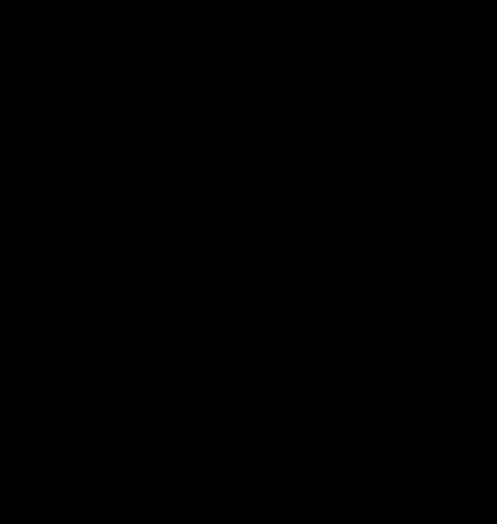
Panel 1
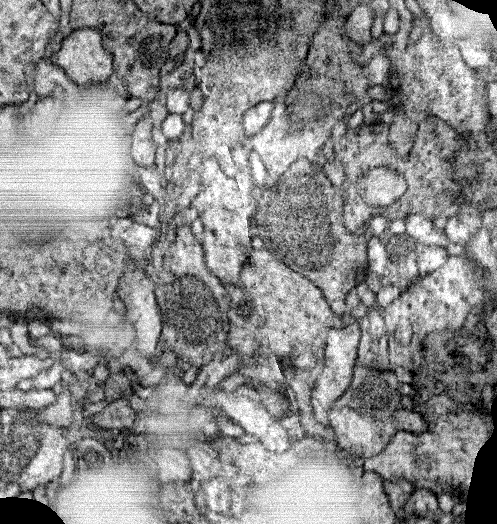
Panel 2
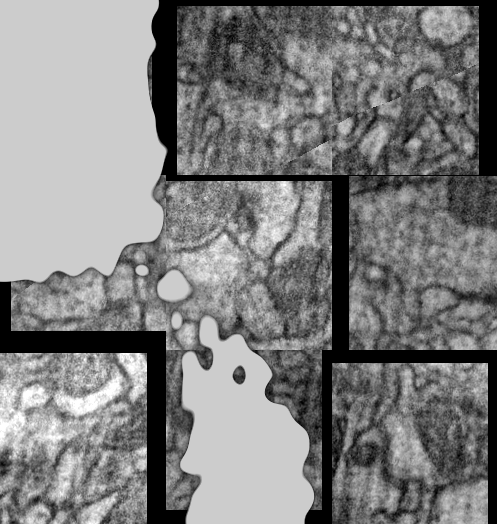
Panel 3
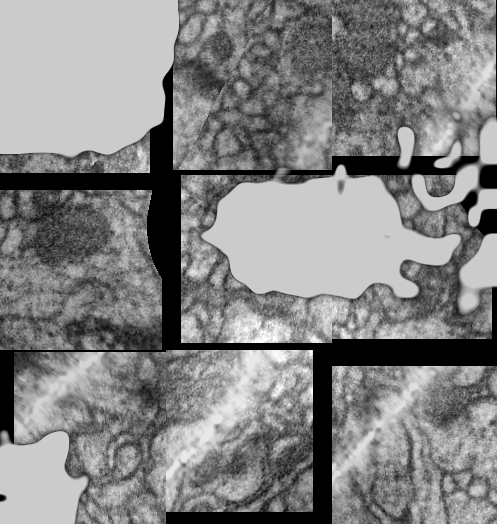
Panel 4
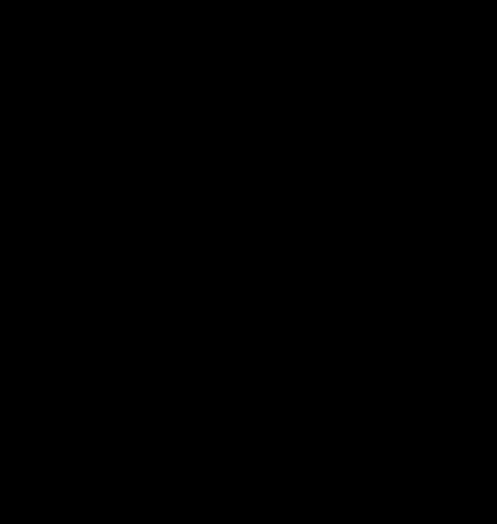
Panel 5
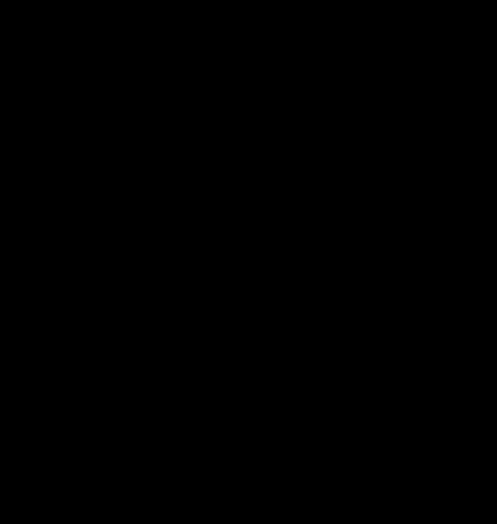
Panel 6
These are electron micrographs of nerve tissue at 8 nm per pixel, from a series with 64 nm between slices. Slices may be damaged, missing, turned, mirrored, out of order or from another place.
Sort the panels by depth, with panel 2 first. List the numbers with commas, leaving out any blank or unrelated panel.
2, 3, 4

